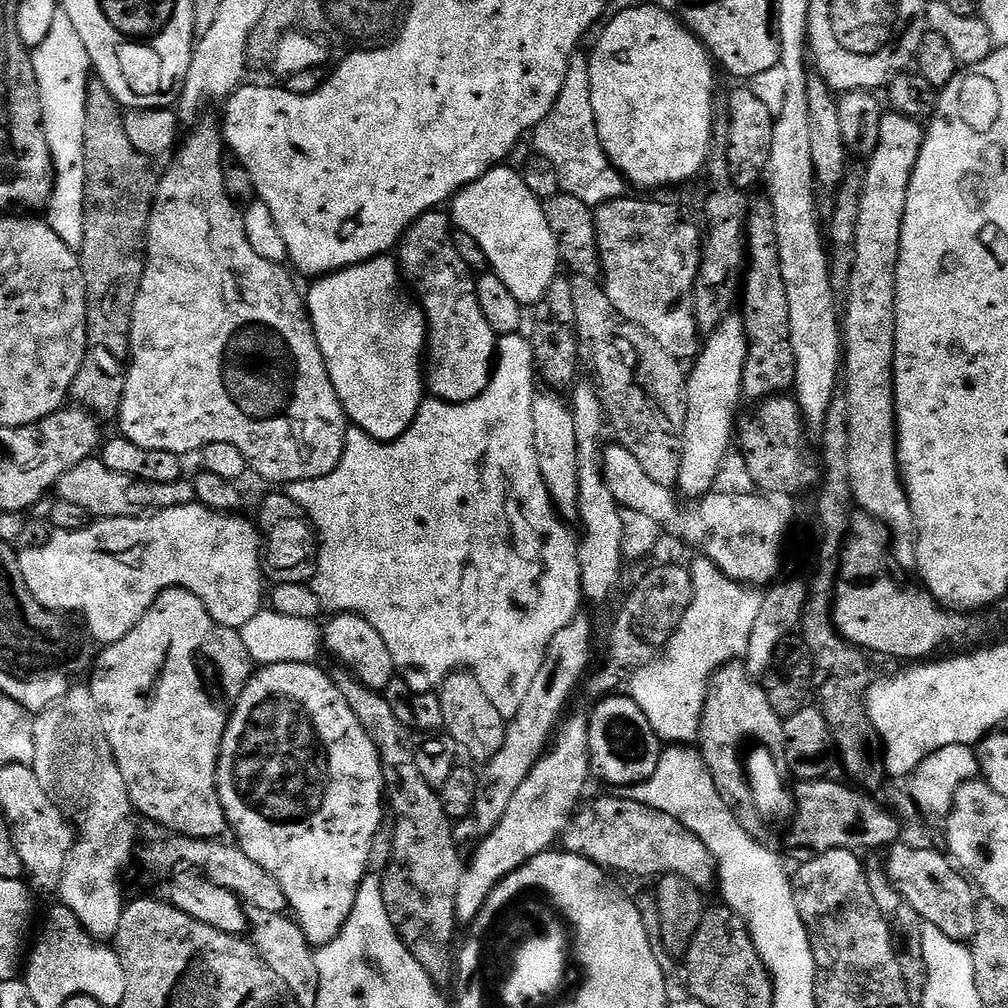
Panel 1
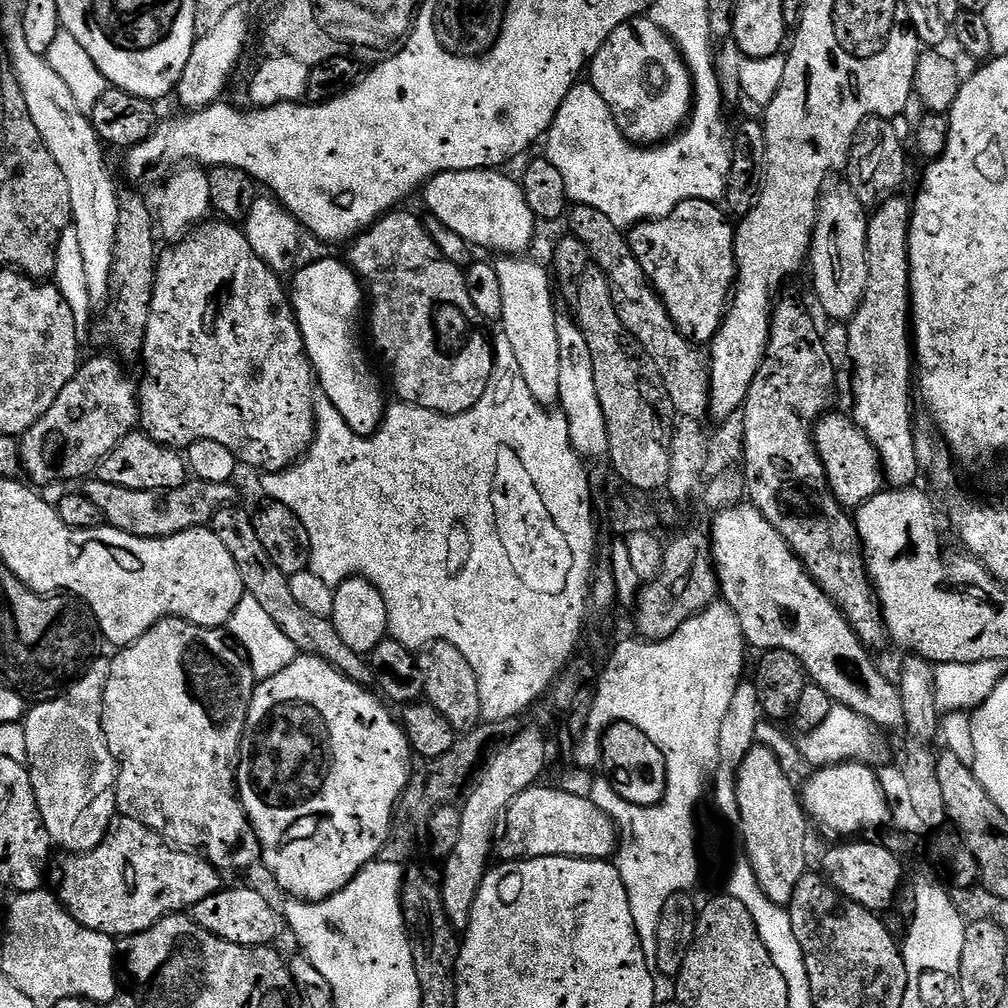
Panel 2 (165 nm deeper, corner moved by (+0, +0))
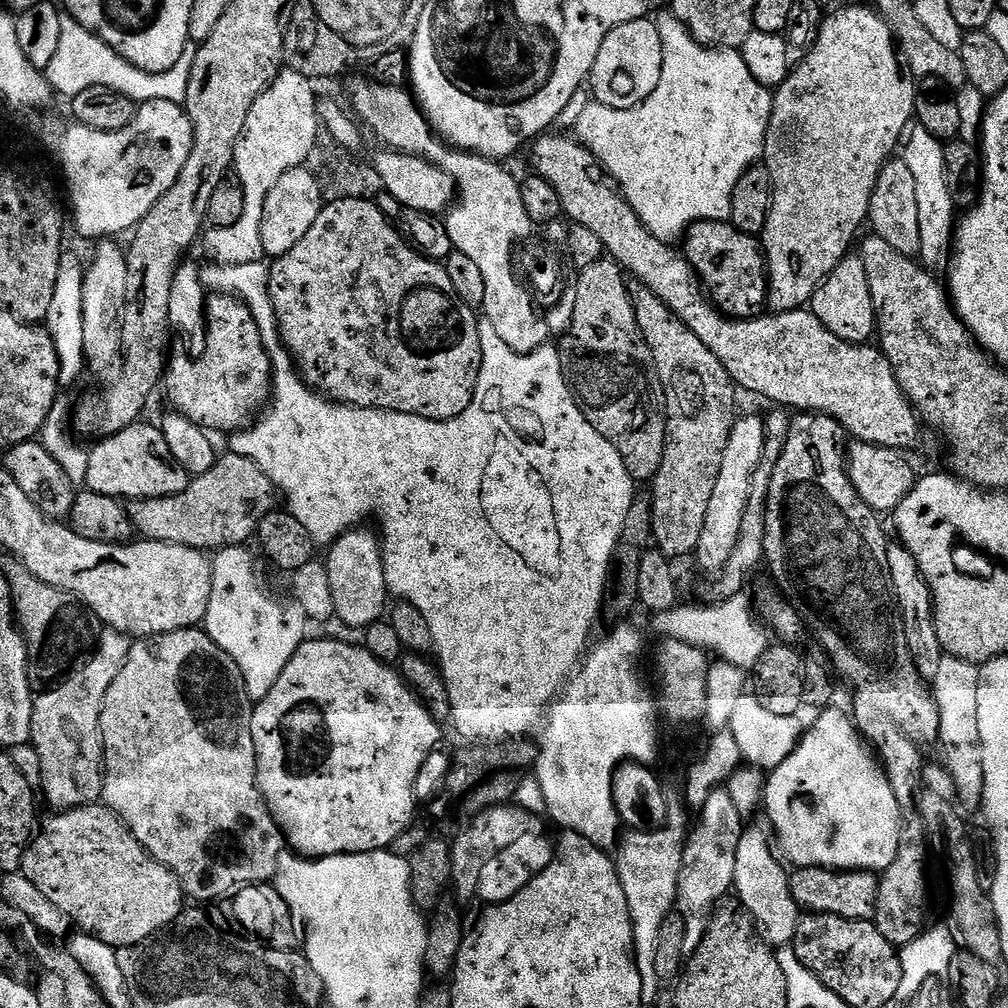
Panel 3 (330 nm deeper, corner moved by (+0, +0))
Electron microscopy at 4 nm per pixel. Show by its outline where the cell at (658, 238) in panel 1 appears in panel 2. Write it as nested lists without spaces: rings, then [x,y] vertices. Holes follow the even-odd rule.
[[[687,200],[668,216],[634,225],[627,237],[638,266],[660,295],[674,326],[691,344],[711,345],[728,314],[736,282],[736,233],[725,209],[710,200]]]

